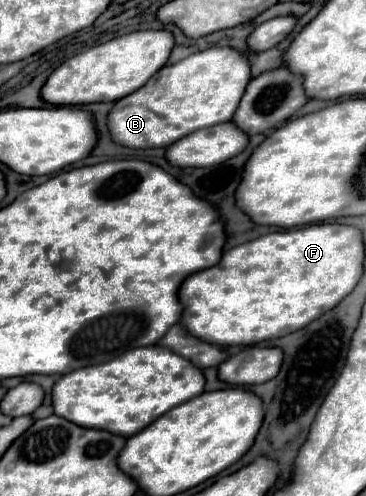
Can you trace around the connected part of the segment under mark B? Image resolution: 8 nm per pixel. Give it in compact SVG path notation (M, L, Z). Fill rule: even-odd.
M232 48L196 52L176 64L160 68L142 88L114 102L108 132L114 144L126 148L164 148L190 132L228 122L250 82L250 64Z

